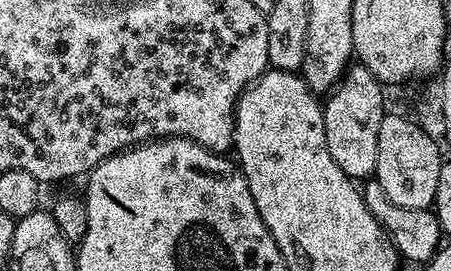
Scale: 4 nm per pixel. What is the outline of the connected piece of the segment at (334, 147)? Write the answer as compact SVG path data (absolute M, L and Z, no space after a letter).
M354 63L347 68L336 88L325 98L324 139L328 139L328 152L336 159L336 167L352 179L370 179L376 171L376 155L380 152L380 123L388 112L382 102L383 82L368 71L368 67Z

